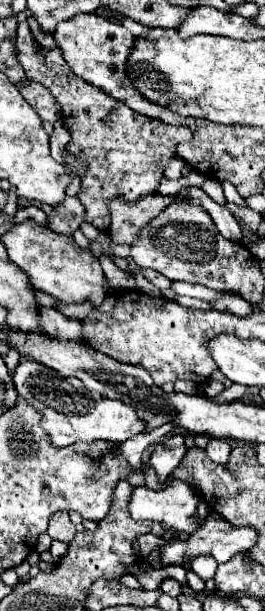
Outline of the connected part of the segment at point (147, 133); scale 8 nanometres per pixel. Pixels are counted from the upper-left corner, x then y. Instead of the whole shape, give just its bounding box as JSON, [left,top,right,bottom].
[17,23,191,231]

